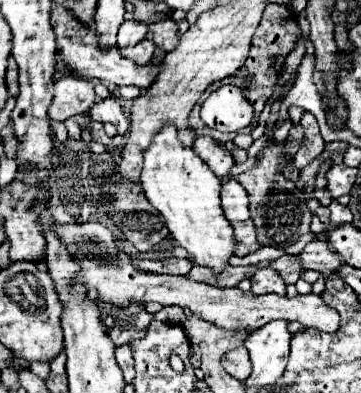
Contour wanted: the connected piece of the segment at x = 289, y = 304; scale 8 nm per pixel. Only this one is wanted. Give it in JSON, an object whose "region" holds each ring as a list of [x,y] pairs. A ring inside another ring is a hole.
{"region":[[[84,223],[84,225],[56,225],[54,233],[60,237],[64,247],[74,255],[76,263],[82,267],[78,273],[78,279],[90,289],[98,289],[100,301],[106,301],[114,307],[126,307],[132,301],[138,303],[162,303],[162,305],[178,305],[188,307],[194,315],[200,319],[206,319],[208,323],[214,323],[216,327],[230,329],[230,331],[254,331],[264,327],[266,323],[274,319],[286,319],[286,321],[298,321],[306,327],[332,333],[340,327],[340,315],[334,311],[328,303],[322,301],[320,295],[296,295],[296,297],[282,297],[282,295],[254,295],[254,293],[242,293],[238,287],[234,289],[218,289],[206,283],[198,283],[194,279],[186,277],[172,277],[172,275],[154,275],[154,273],[140,273],[132,259],[126,253],[120,253],[116,249],[114,237],[108,227],[100,223]]]}

